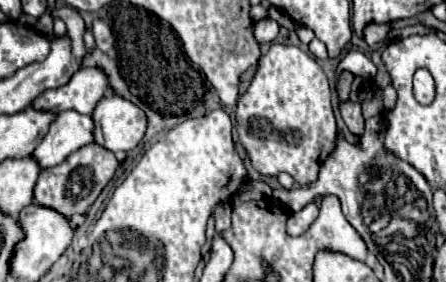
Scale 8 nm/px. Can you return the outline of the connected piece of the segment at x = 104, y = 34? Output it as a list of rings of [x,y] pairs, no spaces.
[[[97,18],[97,20],[93,20],[91,30],[93,30],[93,36],[95,36],[97,48],[103,50],[103,52],[109,52],[113,48],[113,44],[115,44],[115,38],[113,38],[113,32],[111,32],[109,24]]]

